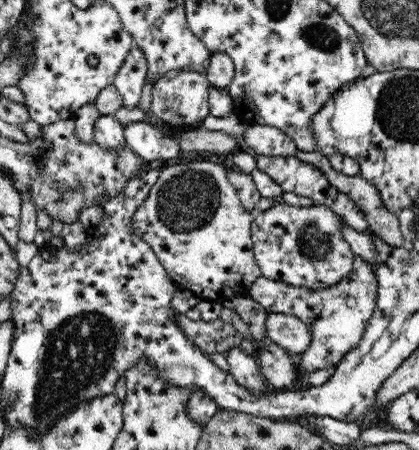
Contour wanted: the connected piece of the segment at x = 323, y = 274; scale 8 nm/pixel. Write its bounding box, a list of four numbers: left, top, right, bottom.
[251,202,355,292]

